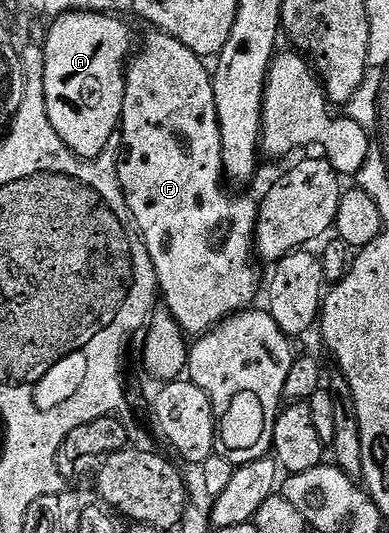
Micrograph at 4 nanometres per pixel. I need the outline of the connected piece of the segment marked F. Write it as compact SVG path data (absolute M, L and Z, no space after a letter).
M151 31L143 50L136 52L128 60L125 66L127 82L125 83L125 99L123 100L123 120L121 122L121 137L123 133L123 162L117 165L119 174L119 186L123 189L123 198L131 212L131 220L135 222L135 228L143 236L145 247L151 256L151 262L157 275L161 301L168 312L171 313L176 323L180 325L187 335L202 335L209 332L215 325L220 325L227 317L243 310L252 308L256 304L255 292L260 292L259 273L255 270L256 262L253 260L253 240L255 238L255 220L259 214L259 206L256 198L234 197L223 190L225 186L225 174L223 172L223 152L221 151L221 135L217 123L217 105L213 99L213 83L211 82L212 70L205 66L204 58L198 57L185 43L173 39L168 33Z

